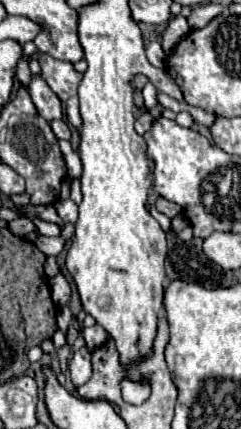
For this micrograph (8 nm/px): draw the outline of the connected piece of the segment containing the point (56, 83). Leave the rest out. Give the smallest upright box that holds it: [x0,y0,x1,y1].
[39,54,83,130]

